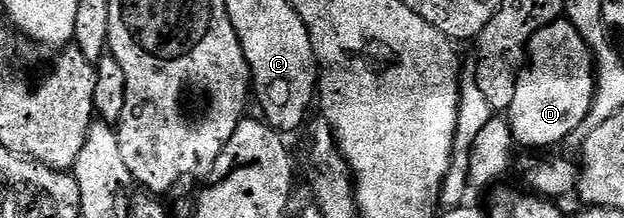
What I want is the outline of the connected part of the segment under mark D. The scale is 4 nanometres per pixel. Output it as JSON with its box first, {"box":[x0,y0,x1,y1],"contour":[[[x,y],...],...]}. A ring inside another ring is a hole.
{"box":[505,17,597,146],"contour":[[[566,17],[545,24],[529,40],[527,61],[517,80],[517,93],[513,95],[513,104],[505,112],[505,118],[511,125],[511,134],[523,146],[555,146],[566,143],[571,133],[585,120],[591,111],[595,99],[595,79],[597,67],[591,52],[591,45],[581,36],[581,32]]]}

